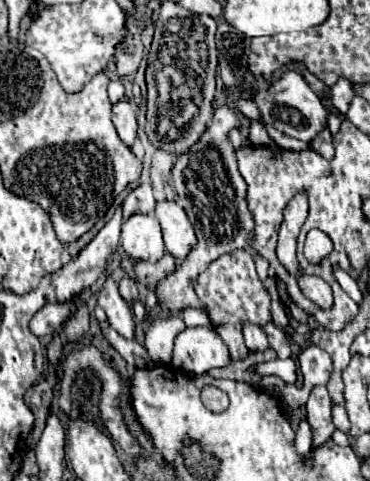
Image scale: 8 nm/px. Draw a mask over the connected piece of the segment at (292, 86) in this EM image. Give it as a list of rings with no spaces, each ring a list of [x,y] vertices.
[[[286,70],[266,90],[254,92],[252,100],[256,102],[256,106],[260,110],[260,120],[250,122],[250,134],[252,134],[250,144],[254,144],[254,146],[268,146],[268,134],[266,134],[268,124],[274,124],[278,130],[282,130],[298,140],[304,140],[304,142],[310,142],[326,126],[326,116],[328,116],[326,108],[322,106],[316,92],[302,78],[302,74],[298,74],[296,70]]]

